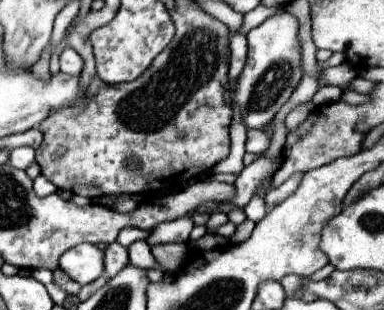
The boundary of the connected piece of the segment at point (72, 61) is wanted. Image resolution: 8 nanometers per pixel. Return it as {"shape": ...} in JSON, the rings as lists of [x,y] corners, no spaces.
{"shape":[[[67,47],[67,49],[61,51],[59,63],[61,63],[61,71],[69,73],[69,75],[79,75],[81,67],[83,67],[83,59],[71,47]]]}

